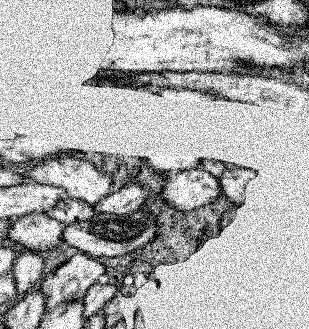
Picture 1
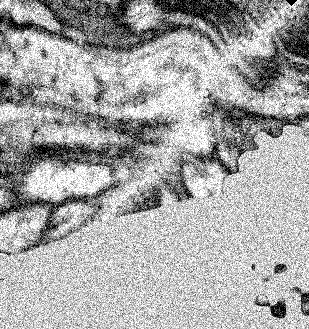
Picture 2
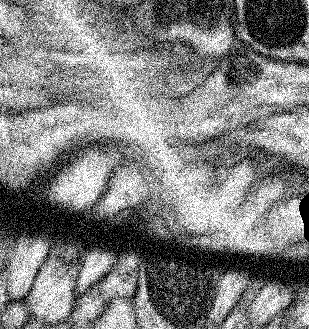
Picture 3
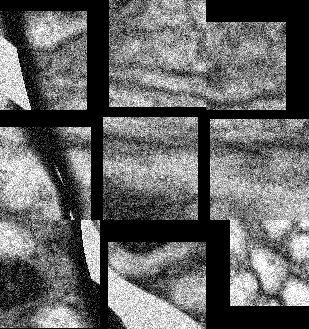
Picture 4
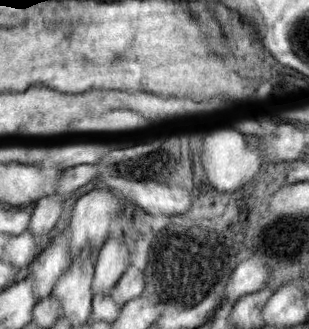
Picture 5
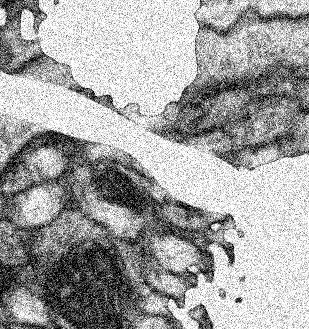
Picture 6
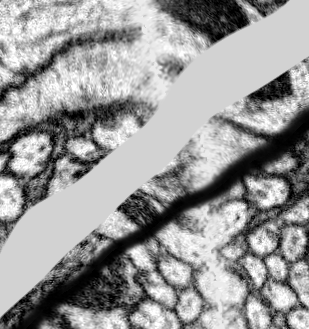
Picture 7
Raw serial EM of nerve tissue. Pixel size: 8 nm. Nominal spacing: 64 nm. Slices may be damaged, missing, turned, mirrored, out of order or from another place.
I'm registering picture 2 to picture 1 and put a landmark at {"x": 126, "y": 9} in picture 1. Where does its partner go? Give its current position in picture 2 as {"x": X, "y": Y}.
{"x": 80, "y": 40}

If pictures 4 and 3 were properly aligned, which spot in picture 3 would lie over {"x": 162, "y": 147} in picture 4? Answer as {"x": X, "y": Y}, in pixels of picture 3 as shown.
{"x": 110, "y": 142}

